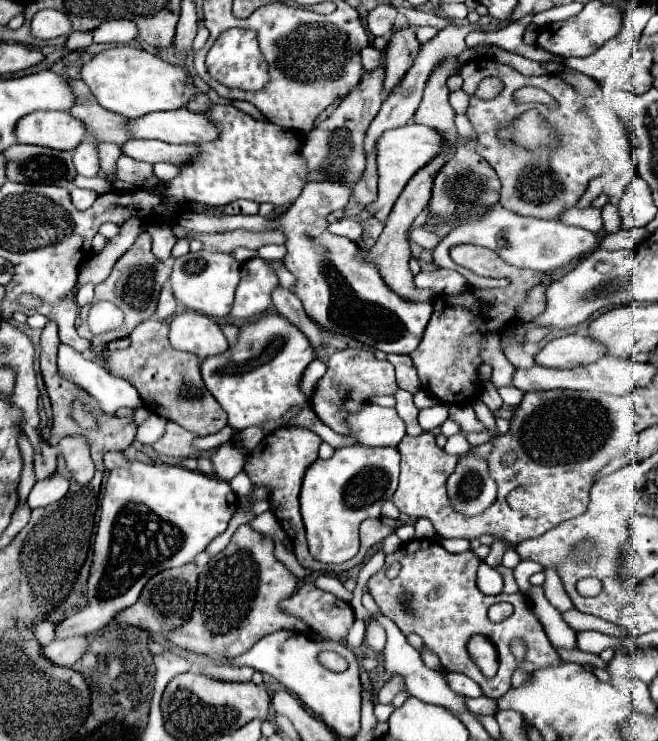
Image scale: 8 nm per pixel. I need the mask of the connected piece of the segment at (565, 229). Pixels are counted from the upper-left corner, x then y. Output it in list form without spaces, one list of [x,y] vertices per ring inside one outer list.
[[[495,204],[495,206],[489,206],[481,218],[467,220],[467,222],[459,224],[457,228],[453,228],[441,240],[441,244],[433,250],[433,262],[439,268],[449,268],[449,270],[455,270],[455,272],[463,274],[471,286],[475,286],[475,288],[505,288],[509,284],[509,280],[481,278],[481,276],[475,276],[471,270],[465,270],[461,266],[457,266],[449,258],[449,248],[455,246],[455,244],[475,244],[475,246],[493,248],[505,262],[509,262],[517,268],[531,268],[531,270],[537,270],[537,272],[551,272],[555,268],[567,266],[573,260],[579,260],[579,258],[591,254],[593,250],[597,250],[599,238],[589,230],[583,230],[583,228],[577,228],[577,226],[567,226],[559,220],[527,218],[527,216],[519,216],[519,214],[503,208],[501,204]]]

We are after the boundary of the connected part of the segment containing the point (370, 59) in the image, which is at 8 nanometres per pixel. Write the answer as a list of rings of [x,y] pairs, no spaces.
[[[367,46],[367,48],[361,50],[361,64],[363,64],[365,70],[373,70],[373,66],[377,68],[381,60],[383,60],[383,58],[381,58],[381,52],[379,52],[377,48]]]

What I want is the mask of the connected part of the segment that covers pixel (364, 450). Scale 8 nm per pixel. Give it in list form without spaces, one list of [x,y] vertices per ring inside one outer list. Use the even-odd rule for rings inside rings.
[[[349,446],[337,448],[329,460],[317,458],[307,468],[299,494],[311,556],[331,564],[351,560],[359,550],[359,524],[367,518],[381,516],[383,502],[391,500],[393,492],[397,490],[397,476],[397,448]]]

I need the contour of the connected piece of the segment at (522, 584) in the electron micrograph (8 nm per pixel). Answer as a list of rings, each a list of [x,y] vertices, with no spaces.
[[[523,560],[523,562],[519,562],[519,566],[513,570],[513,572],[515,572],[515,580],[517,580],[517,584],[519,584],[519,590],[521,590],[523,594],[529,596],[529,592],[531,592],[529,576],[535,574],[535,572],[539,572],[539,570],[543,570],[543,566],[537,564],[537,562],[533,562],[533,560]]]

